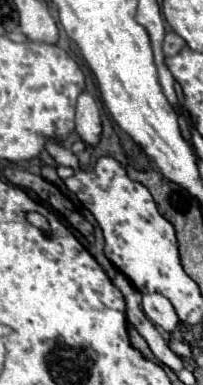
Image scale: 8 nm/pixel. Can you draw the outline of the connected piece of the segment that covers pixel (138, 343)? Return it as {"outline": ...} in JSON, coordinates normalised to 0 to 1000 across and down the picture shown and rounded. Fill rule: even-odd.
{"outline":[[[645,852],[645,857],[635,857],[635,878],[645,878],[645,894],[655,894],[655,904],[665,904],[665,909],[685,909],[724,935],[773,940],[773,930],[744,919],[744,909],[734,909],[724,888],[675,868],[675,857],[665,857],[665,852]]]}

